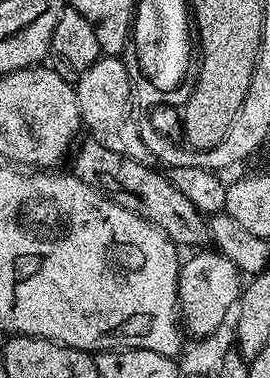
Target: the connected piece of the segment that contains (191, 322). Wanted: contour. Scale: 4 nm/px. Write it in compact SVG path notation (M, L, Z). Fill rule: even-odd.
M201 248L189 259L180 263L177 272L177 304L179 307L179 317L183 323L184 329L193 333L194 339L205 338L209 333L215 332L217 326L223 320L223 314L227 310L229 302L241 296L243 289L243 278L239 273L235 263L227 260L220 252L213 248Z

